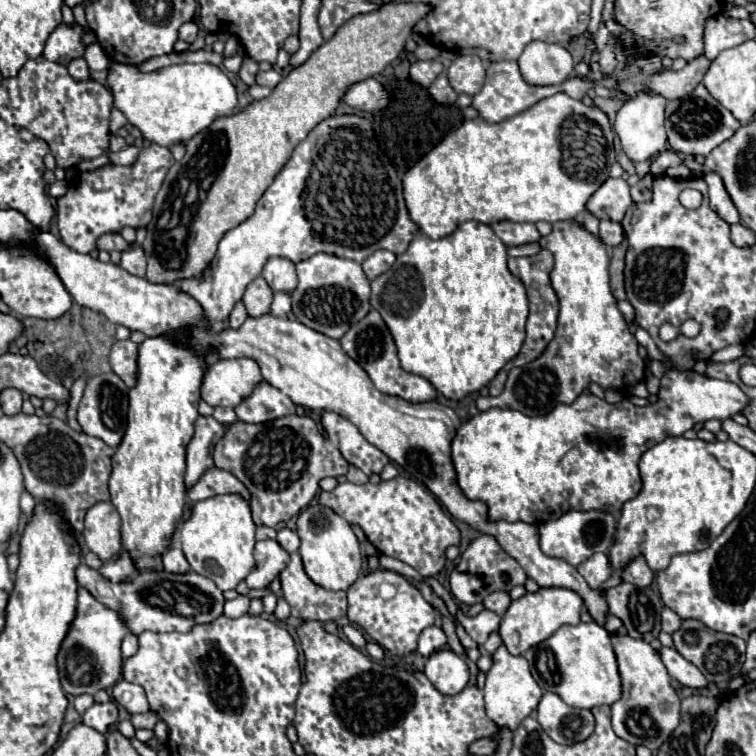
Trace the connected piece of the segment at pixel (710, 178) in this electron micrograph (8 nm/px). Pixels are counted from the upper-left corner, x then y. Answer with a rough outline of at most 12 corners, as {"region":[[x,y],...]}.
{"region":[[706,173],[710,207],[738,223],[738,211],[716,173]]}

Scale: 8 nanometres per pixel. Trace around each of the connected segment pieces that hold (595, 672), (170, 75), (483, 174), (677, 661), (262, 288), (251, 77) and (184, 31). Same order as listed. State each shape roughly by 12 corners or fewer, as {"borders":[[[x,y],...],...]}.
{"borders":[[[562,625],[528,649],[540,689],[570,707],[620,699],[608,631]],[[212,63],[112,65],[114,105],[148,141],[186,143],[238,111]],[[560,91],[462,123],[404,173],[430,239],[572,221],[606,181],[606,113]],[[662,647],[660,657],[670,677],[684,687],[708,683],[692,663],[676,655],[674,647]],[[258,277],[242,297],[250,317],[270,311],[272,289]],[[244,59],[240,79],[252,87],[256,85],[258,63]],[[184,23],[178,37],[192,43],[198,35],[196,23]]]}

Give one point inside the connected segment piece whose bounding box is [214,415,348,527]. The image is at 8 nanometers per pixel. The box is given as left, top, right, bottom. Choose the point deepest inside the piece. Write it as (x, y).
(274, 460)

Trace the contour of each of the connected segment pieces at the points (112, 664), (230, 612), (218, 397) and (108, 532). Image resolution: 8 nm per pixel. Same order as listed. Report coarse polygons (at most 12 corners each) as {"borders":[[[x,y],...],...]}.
{"borders":[[[78,589],[58,653],[62,689],[94,695],[122,675],[120,617]],[[238,595],[226,601],[224,615],[236,619],[248,611],[250,599]],[[254,359],[208,365],[202,399],[238,407],[262,375]],[[112,503],[86,513],[84,543],[108,561],[122,551],[120,515]]]}

